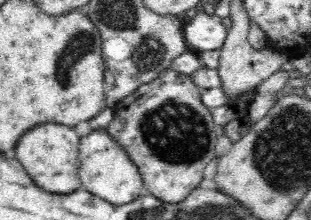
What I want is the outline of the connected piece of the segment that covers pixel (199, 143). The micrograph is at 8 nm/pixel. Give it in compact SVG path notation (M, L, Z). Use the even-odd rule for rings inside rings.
M172 68L166 69L151 83L137 87L130 95L113 107L114 119L106 127L108 134L132 158L140 170L144 190L166 203L184 201L190 191L199 187L206 165L216 159L216 144L220 127L212 120L212 111L203 104L199 88L190 76L178 74Z

